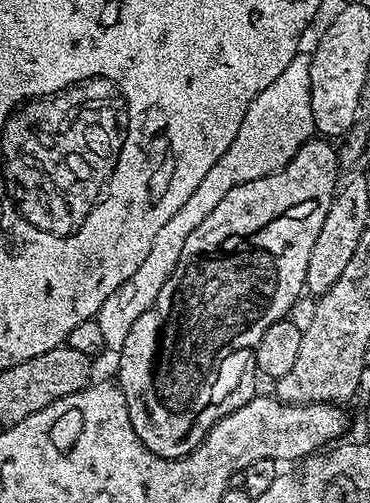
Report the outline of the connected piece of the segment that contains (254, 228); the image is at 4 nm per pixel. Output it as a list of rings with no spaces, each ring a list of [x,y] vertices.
[[[311,138],[304,146],[300,146],[296,155],[279,172],[273,172],[264,178],[256,178],[252,182],[244,182],[240,186],[232,186],[232,190],[228,190],[228,194],[220,198],[216,210],[212,210],[212,214],[208,214],[208,218],[204,218],[204,222],[200,222],[200,226],[196,226],[196,230],[188,234],[188,239],[184,241],[184,250],[180,250],[180,262],[176,262],[176,270],[172,270],[168,282],[160,286],[160,294],[156,294],[156,302],[152,302],[152,306],[148,306],[148,310],[144,310],[144,314],[136,318],[128,339],[124,341],[122,351],[116,356],[118,360],[116,383],[126,399],[128,414],[132,418],[132,430],[136,430],[140,442],[144,442],[144,446],[152,450],[152,454],[169,460],[186,456],[192,450],[196,450],[200,442],[204,442],[204,438],[220,418],[244,406],[256,395],[254,383],[260,380],[254,353],[256,342],[260,342],[264,330],[268,330],[272,322],[289,317],[290,307],[297,302],[298,295],[303,295],[308,274],[308,258],[312,258],[312,246],[316,246],[316,237],[320,235],[320,230],[324,230],[324,218],[328,218],[328,206],[337,189],[339,175],[337,147],[329,139]]]

